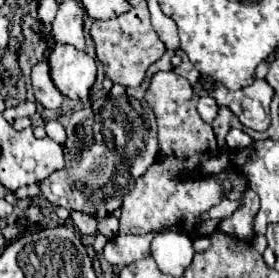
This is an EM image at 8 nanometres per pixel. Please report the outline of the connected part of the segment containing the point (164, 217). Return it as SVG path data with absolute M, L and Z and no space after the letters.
M156 72L150 80L150 86L144 94L146 102L156 114L158 122L158 144L160 144L160 154L156 162L146 170L144 176L136 180L134 190L130 190L124 196L122 202L122 214L120 214L120 230L118 234L148 234L148 232L162 232L162 230L174 230L180 234L194 234L196 230L196 220L202 212L208 208L216 206L222 196L230 200L238 200L240 206L238 210L222 220L222 232L236 236L240 240L250 240L254 236L254 216L260 208L260 198L256 196L254 190L246 188L244 192L232 190L226 192L220 182L212 180L208 174L198 174L202 178L190 178L186 166L196 166L204 162L204 158L218 156L218 144L216 136L210 124L206 124L198 112L198 96L190 82L176 72Z

